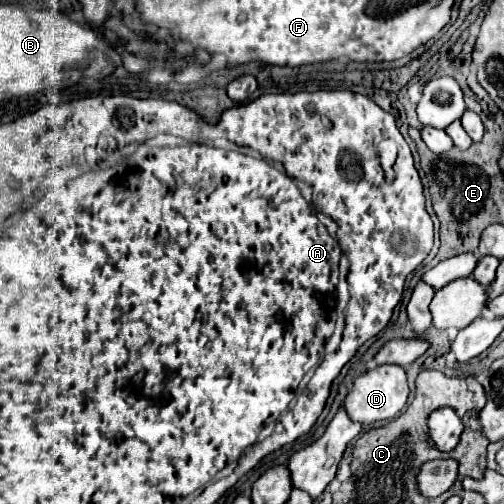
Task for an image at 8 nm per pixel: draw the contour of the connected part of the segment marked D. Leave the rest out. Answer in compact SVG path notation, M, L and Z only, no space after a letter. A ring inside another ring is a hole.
M382 365L376 369L366 371L364 375L356 377L352 393L344 401L344 409L352 421L358 423L376 423L376 421L390 421L394 419L408 399L408 383L406 371L400 365Z

